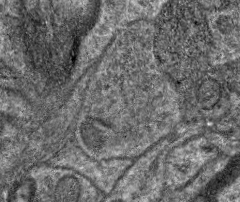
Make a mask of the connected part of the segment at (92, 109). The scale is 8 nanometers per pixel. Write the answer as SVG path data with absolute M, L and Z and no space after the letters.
M137 20L120 30L96 63L83 103L77 115L72 141L91 159L137 159L183 121L186 98L164 72L155 53L157 26L155 22Z

